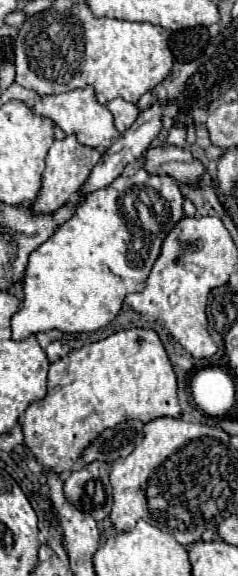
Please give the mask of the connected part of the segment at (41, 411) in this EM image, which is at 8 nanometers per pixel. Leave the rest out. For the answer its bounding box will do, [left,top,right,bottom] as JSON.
[20,329,180,473]

